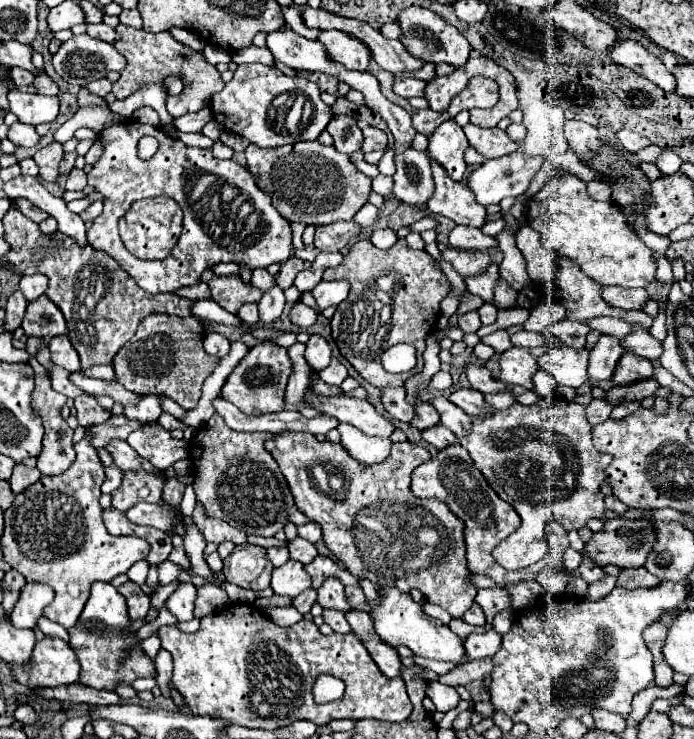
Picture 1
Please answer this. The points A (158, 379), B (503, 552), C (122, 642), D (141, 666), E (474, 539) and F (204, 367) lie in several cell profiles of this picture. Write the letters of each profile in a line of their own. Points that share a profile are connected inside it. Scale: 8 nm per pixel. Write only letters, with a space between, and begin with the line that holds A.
A F
B
C D
E

